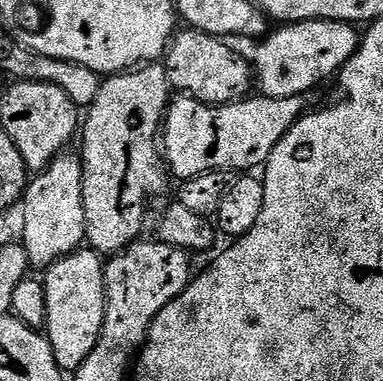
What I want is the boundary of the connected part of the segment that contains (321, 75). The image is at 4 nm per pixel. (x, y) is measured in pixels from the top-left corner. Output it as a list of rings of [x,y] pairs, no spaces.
[[[294,22],[276,29],[257,48],[256,62],[254,58],[255,81],[269,98],[307,95],[319,82],[335,79],[360,49],[361,35],[351,22]]]

